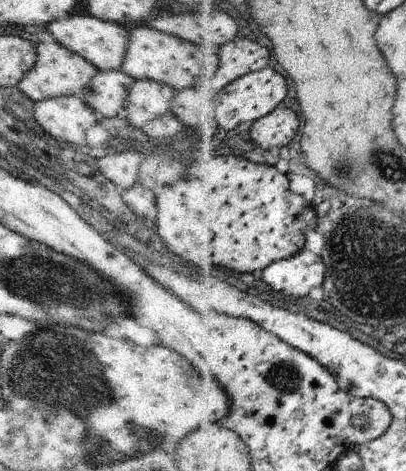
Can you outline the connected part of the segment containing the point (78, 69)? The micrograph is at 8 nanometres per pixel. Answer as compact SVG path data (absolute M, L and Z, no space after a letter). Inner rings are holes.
M58 42L36 46L37 60L34 67L24 76L17 88L32 101L57 98L60 96L78 96L85 89L88 82L96 75L98 69L84 57L74 53L71 49Z

